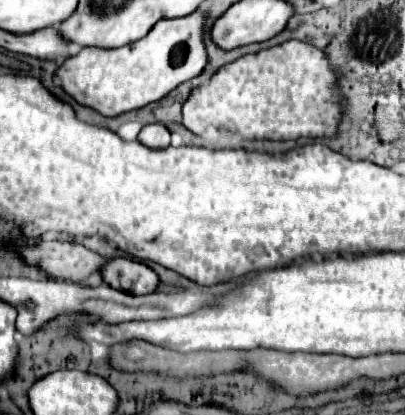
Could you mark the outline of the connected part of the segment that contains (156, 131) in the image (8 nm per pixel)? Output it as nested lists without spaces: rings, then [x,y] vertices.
[[[146,125],[138,133],[138,141],[148,147],[168,147],[170,145],[170,131],[164,125]]]

